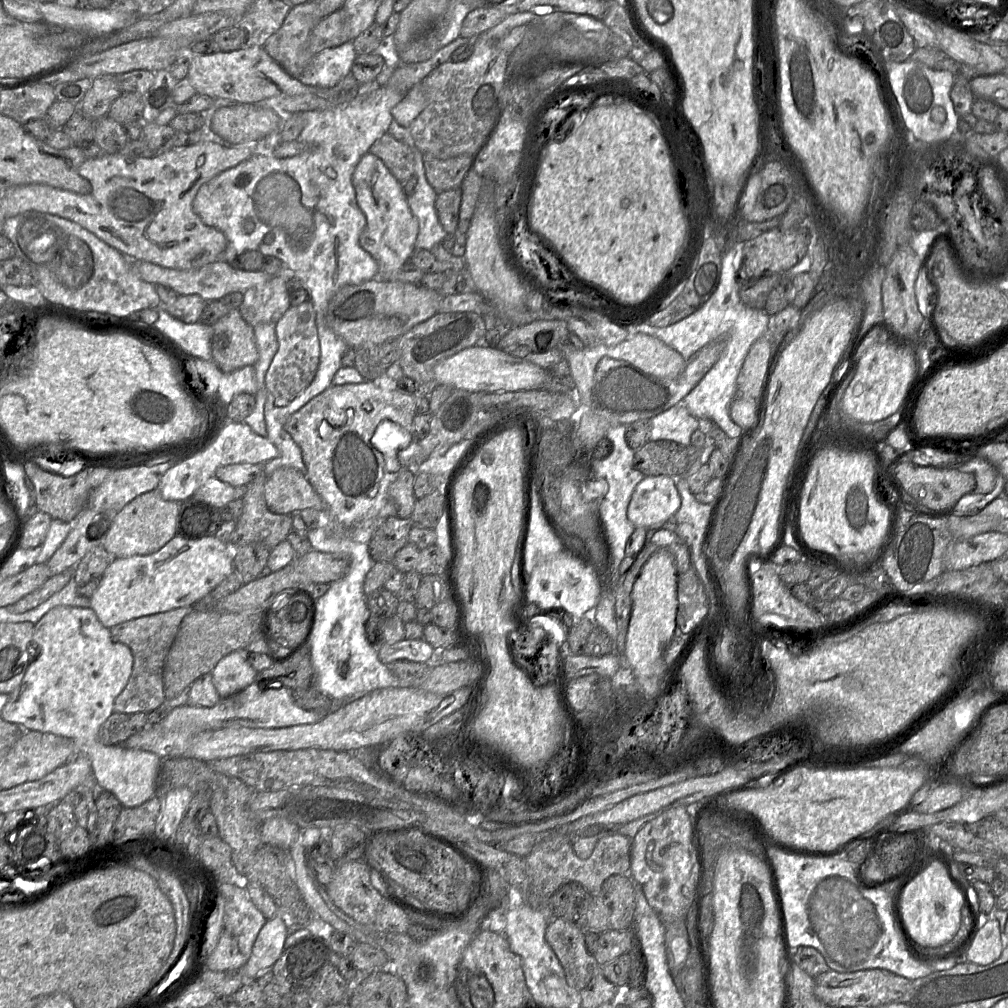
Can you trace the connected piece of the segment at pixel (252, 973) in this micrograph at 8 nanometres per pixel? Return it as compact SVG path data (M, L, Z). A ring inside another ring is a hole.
M279 915L266 921L257 935L248 961L243 965L243 974L246 981L255 980L261 972L272 968L282 953L287 935L288 927Z

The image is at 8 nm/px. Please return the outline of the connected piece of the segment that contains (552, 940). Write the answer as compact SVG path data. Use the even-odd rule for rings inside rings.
M552 918L545 940L558 958L567 983L577 991L584 989L597 974L600 965L585 945L585 930L562 918Z

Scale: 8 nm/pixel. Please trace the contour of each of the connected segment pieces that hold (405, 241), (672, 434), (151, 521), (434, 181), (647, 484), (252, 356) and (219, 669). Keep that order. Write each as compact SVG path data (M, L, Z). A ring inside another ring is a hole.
M367 152L362 156L352 175L352 184L357 204L366 219L359 244L376 260L379 266L377 278L393 280L395 272L410 261L415 250L418 222L410 210L400 182L375 155Z
M684 399L670 409L650 418L649 440L671 440L691 445L691 435L699 428L699 419L684 405Z
M158 490L143 493L118 512L102 546L112 558L153 554L177 535L179 511L180 503L165 500Z
M422 154L422 159L426 180L437 194L459 188L473 163L468 154L461 154L448 159L439 159L430 154Z
M645 476L632 494L627 516L635 527L656 530L663 527L680 506L681 498L674 478Z
M231 309L213 325L211 351L212 361L224 373L231 373L244 366L256 363L258 350L254 340L254 330L243 319L239 309Z
M247 650L233 651L212 670L212 681L220 698L229 697L255 681L257 672L248 662L248 654Z

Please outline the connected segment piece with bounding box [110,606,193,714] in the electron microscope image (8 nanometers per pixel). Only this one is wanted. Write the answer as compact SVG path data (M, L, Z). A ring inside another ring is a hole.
M180 607L167 612L132 619L110 629L113 639L127 645L133 655L132 673L127 685L115 699L114 712L126 714L142 712L147 714L165 703L163 670L166 658L182 620L192 611L193 607Z

